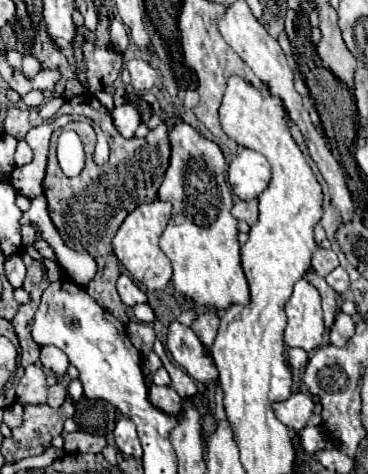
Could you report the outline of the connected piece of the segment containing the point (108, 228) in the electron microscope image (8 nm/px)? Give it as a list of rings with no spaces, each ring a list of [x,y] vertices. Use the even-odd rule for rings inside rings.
[[[82,94],[66,100],[62,108],[56,112],[56,116],[62,114],[82,114],[88,116],[92,122],[96,122],[104,134],[108,134],[108,144],[110,144],[110,160],[104,166],[98,166],[94,162],[94,146],[88,142],[86,144],[86,166],[78,178],[66,178],[58,166],[56,160],[56,144],[52,140],[50,144],[50,158],[48,158],[48,168],[46,168],[46,178],[44,178],[44,194],[48,198],[48,208],[50,208],[50,218],[56,226],[56,230],[62,234],[66,244],[74,240],[74,246],[84,248],[90,252],[96,262],[98,262],[98,272],[94,280],[88,284],[86,292],[90,298],[94,298],[102,308],[106,308],[116,320],[122,320],[122,324],[128,324],[128,314],[126,308],[116,292],[116,280],[120,276],[120,262],[114,256],[112,250],[112,236],[122,224],[122,220],[142,202],[154,200],[162,176],[170,164],[170,138],[168,138],[168,124],[162,122],[160,128],[150,130],[146,138],[130,138],[126,140],[120,136],[112,124],[110,112],[92,96],[92,94]]]

